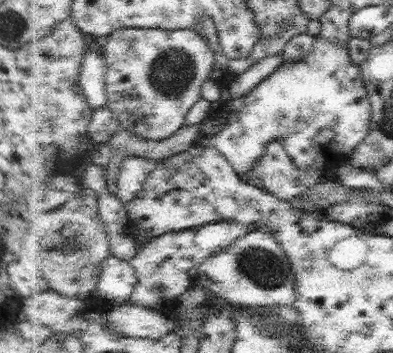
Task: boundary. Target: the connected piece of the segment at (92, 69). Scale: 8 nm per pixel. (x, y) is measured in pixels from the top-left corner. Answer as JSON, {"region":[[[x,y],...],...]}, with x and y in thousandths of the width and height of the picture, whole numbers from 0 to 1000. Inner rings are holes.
{"region":[[[224,136],[206,210],[206,241],[242,312],[277,300],[272,204],[272,170],[265,147],[249,153],[249,147]]]}

